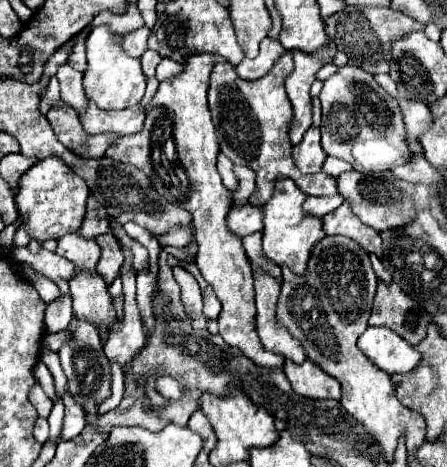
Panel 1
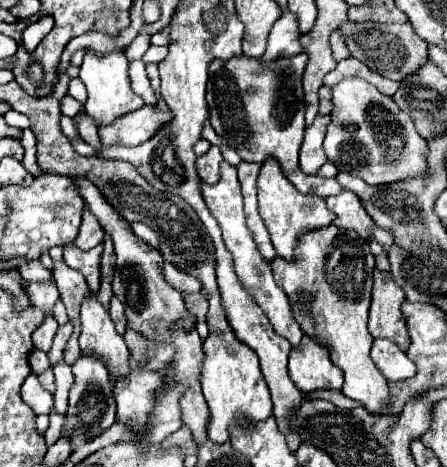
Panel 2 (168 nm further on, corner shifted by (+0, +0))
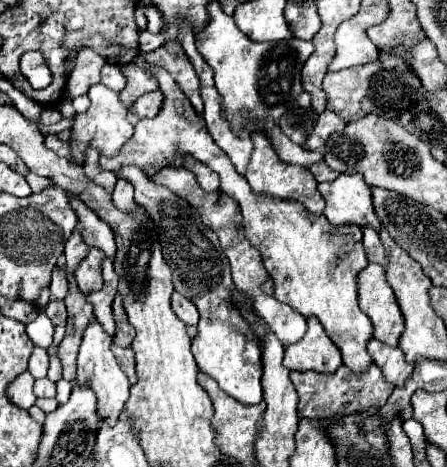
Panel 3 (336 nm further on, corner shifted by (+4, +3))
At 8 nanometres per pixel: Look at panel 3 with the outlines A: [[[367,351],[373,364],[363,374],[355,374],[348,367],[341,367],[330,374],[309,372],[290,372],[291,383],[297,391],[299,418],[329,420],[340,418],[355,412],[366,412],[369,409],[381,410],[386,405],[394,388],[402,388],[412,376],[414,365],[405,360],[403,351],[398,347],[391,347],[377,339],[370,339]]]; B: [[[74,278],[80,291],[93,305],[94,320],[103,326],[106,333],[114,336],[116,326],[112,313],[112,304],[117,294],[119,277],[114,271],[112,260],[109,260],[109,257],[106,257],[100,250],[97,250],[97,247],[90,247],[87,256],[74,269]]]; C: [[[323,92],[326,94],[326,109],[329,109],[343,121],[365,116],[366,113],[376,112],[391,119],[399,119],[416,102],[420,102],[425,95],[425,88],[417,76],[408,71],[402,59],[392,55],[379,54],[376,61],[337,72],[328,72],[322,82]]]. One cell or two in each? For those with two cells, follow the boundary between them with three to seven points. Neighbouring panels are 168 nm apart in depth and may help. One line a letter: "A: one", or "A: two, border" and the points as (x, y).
A: two, border (373, 364), (380, 368), (384, 378), (394, 387)
B: two, border (105, 256), (101, 261), (101, 287), (99, 290), (93, 291), (86, 296)
C: one

